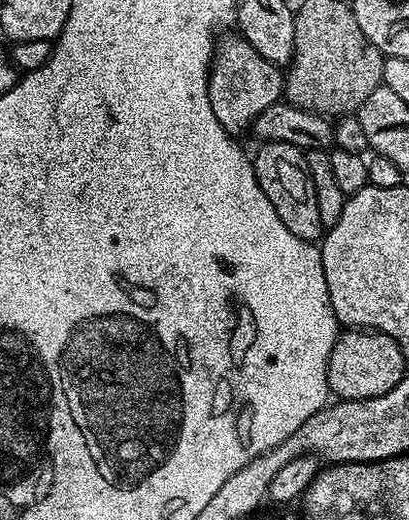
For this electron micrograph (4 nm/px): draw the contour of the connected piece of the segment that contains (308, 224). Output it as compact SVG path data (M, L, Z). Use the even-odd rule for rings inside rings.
M263 142L257 148L258 155L255 153L252 158L256 180L260 188L264 188L264 196L272 200L276 216L284 220L284 228L288 228L292 236L300 236L300 240L305 242L317 243L323 237L324 227L304 151L298 146L283 142Z

